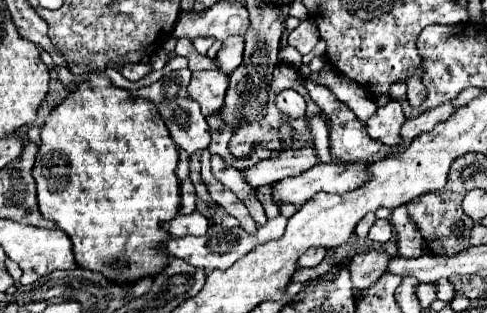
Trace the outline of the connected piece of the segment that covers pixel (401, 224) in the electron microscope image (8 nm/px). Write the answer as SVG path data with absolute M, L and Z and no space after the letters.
M396 207L390 215L392 229L396 231L396 247L398 247L398 257L404 259L416 259L426 255L428 251L424 249L424 239L416 227L414 221L410 221L410 215L406 207Z

